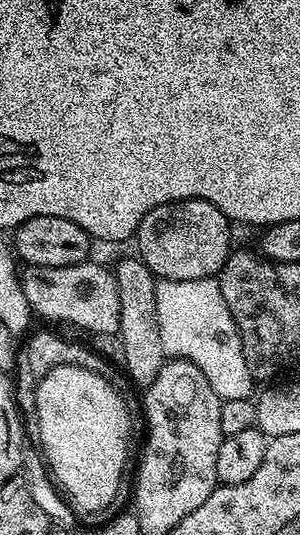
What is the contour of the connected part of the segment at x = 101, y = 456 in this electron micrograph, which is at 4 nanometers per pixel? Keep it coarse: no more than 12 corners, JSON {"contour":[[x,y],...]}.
{"contour":[[53,367],[38,444],[83,513],[123,485],[131,413],[101,375]]}

